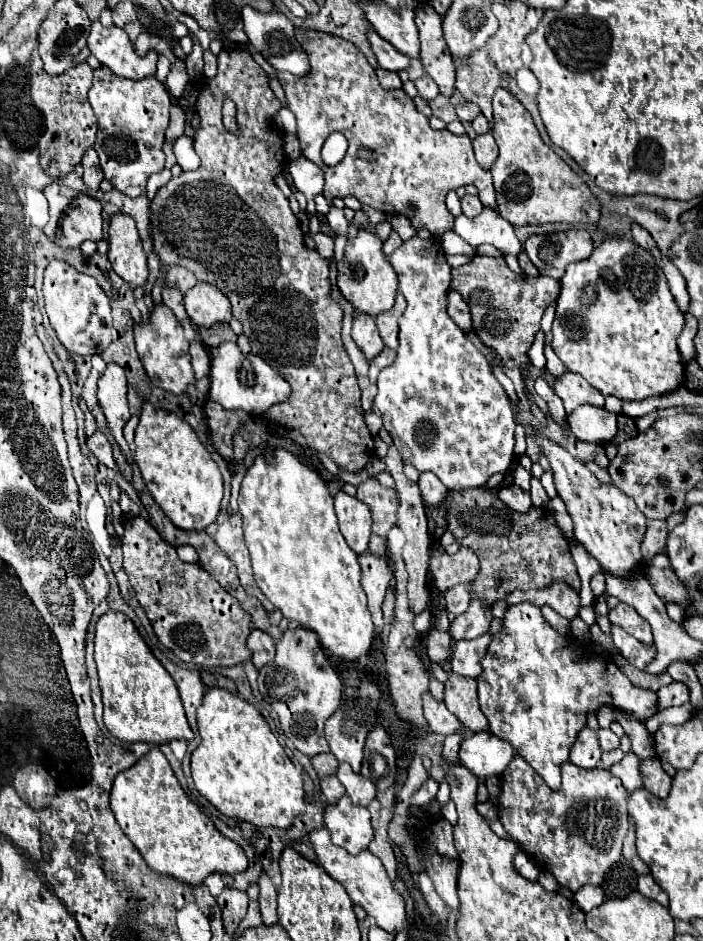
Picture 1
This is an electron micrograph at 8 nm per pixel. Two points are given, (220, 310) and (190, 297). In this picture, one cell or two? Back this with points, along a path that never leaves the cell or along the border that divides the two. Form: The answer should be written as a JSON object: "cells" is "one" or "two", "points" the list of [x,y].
{"cells":"one","points":[[205,301]]}

